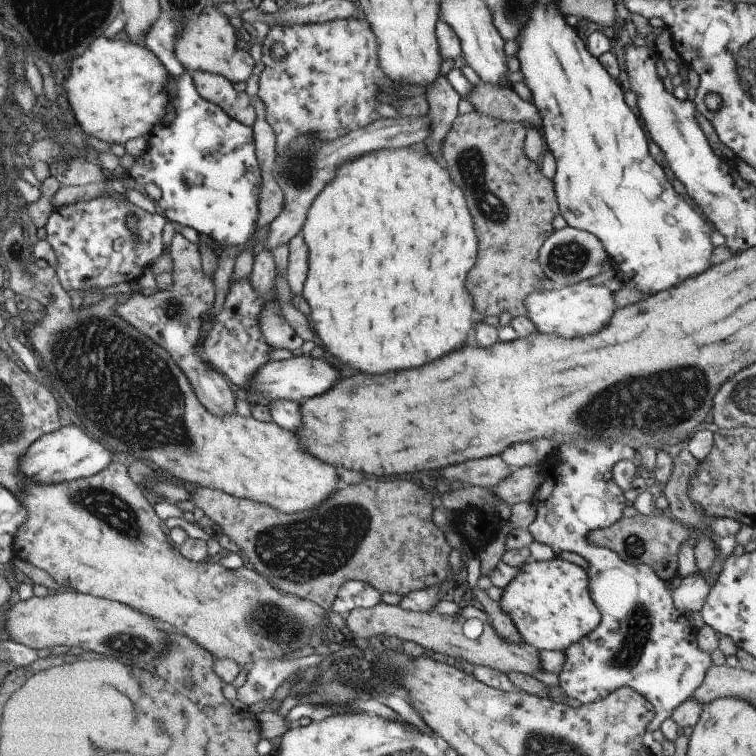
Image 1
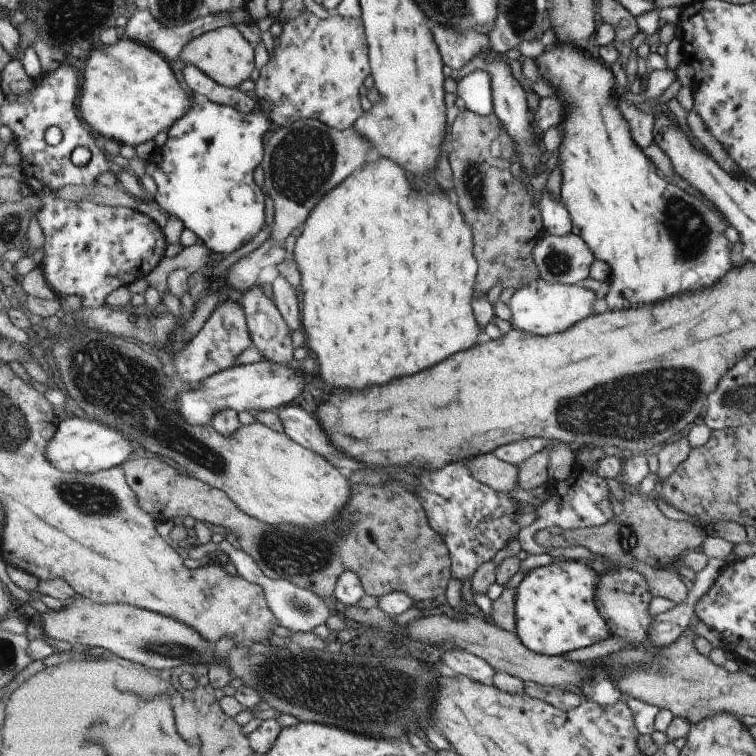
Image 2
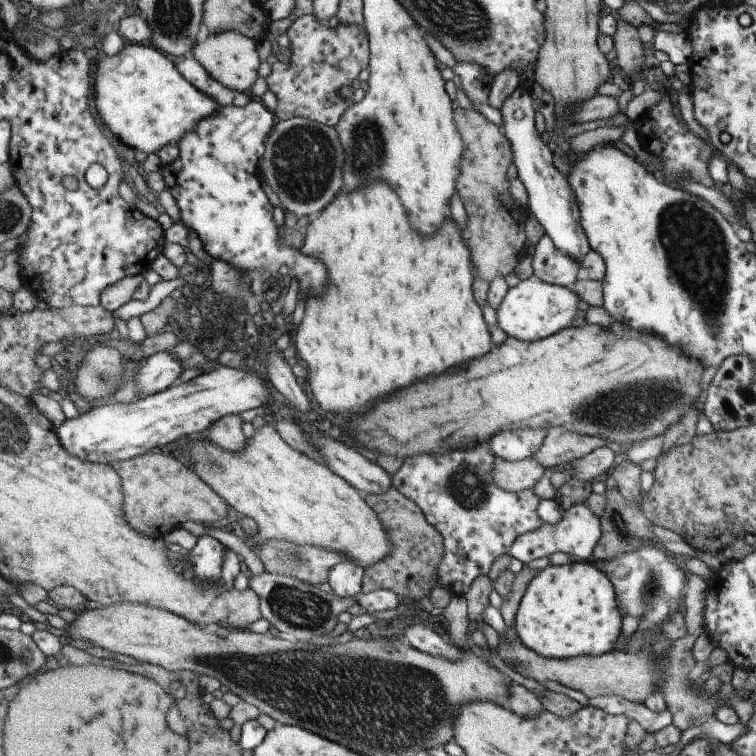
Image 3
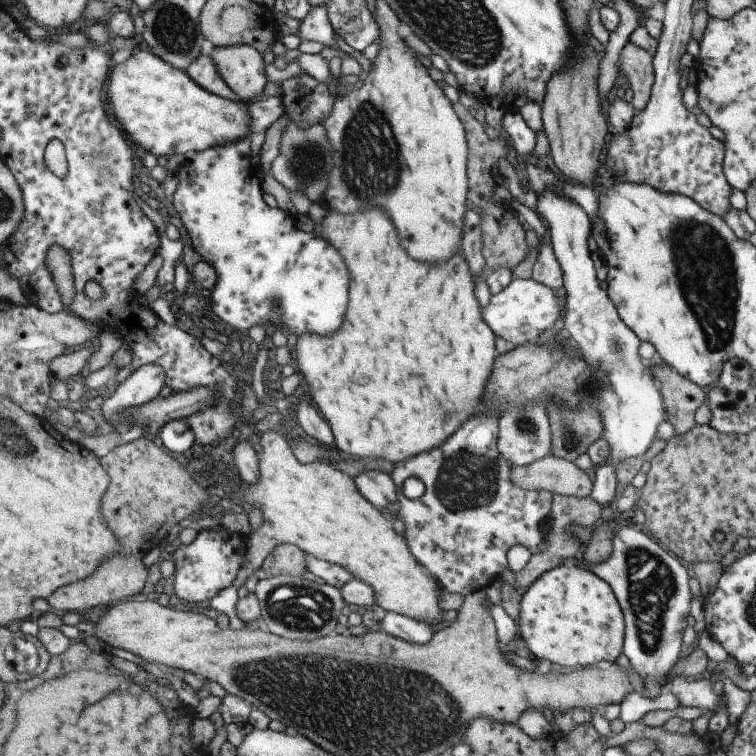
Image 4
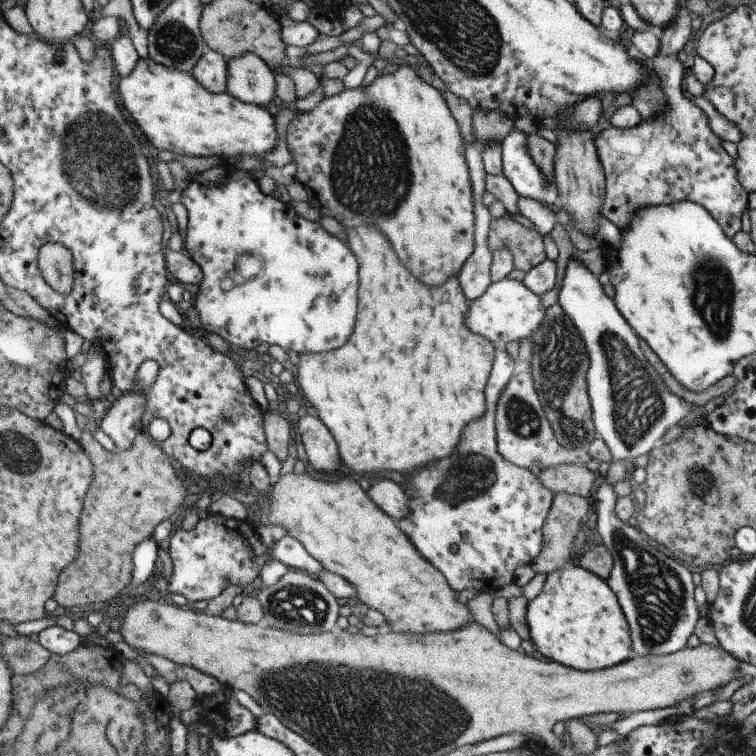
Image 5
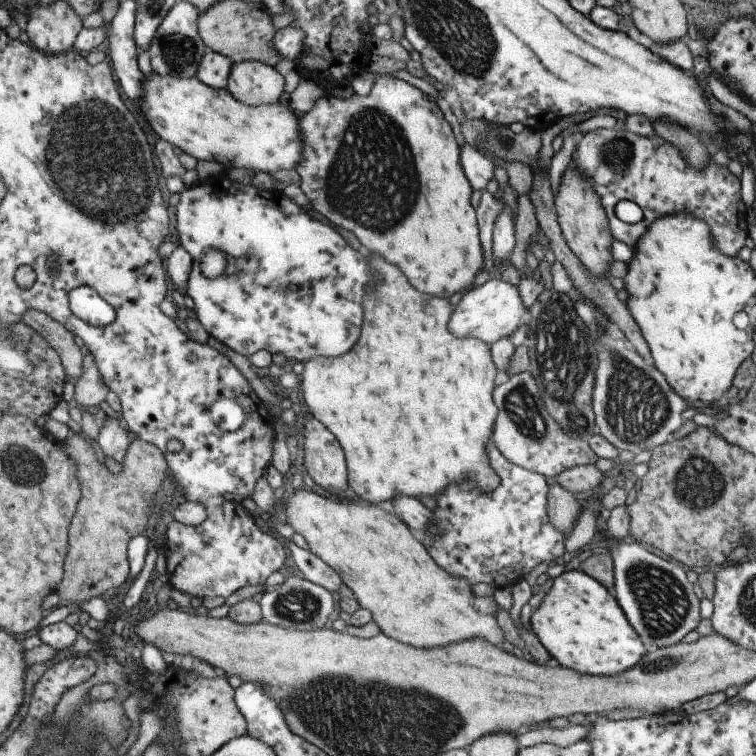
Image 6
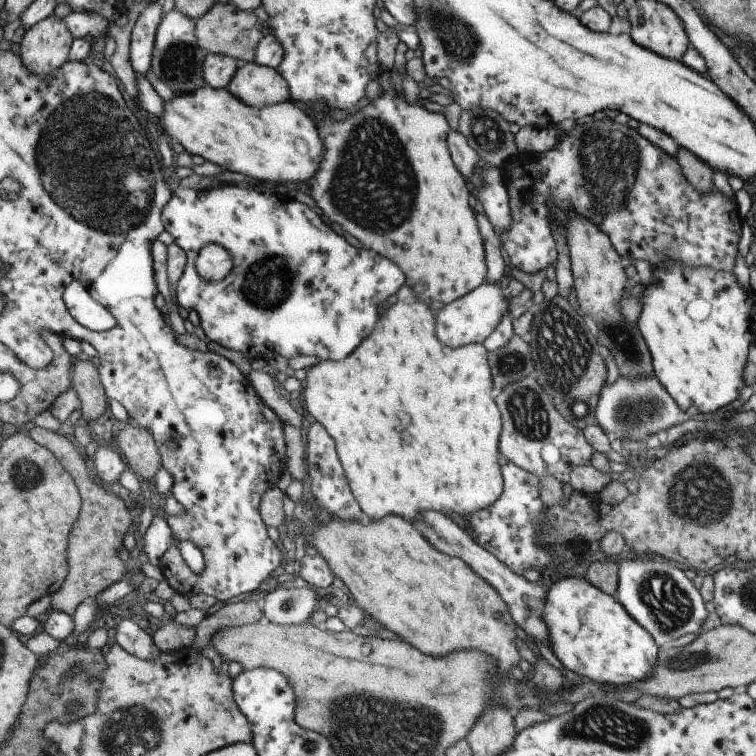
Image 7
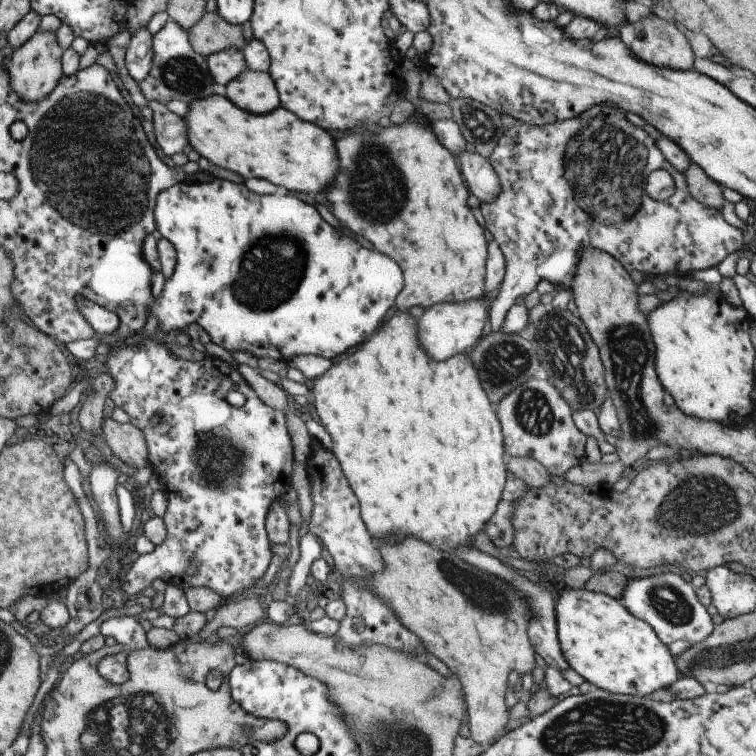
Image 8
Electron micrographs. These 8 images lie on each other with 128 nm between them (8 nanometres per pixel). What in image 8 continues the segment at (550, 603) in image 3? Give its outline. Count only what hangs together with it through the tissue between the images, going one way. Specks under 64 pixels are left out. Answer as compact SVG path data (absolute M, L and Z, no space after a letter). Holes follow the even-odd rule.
M561 587L556 591L555 619L560 650L566 658L566 662L586 682L594 684L598 689L604 689L617 695L640 694L645 697L646 694L652 694L660 688L668 688L670 684L674 684L676 680L682 678L668 645L658 638L649 624L632 616L621 600L585 588L572 590L572 588Z

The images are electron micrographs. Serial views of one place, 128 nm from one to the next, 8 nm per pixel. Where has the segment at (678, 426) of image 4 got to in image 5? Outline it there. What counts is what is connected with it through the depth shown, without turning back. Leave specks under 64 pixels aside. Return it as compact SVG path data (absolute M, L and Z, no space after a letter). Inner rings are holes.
M640 339L640 348L642 348L642 352L644 352L648 362L654 367L654 370L659 372L660 376L662 376L664 384L668 386L668 390L670 390L672 394L680 396L682 400L686 400L686 402L694 404L696 408L704 406L704 404L714 398L721 399L737 384L737 380L734 378L734 375L729 374L722 380L716 382L714 386L710 386L708 390L704 390L704 392L692 392L692 390L684 388L684 386L680 385L678 380L674 379L674 376L670 374L666 365L658 358L657 354L652 352L650 346L645 343L645 340Z

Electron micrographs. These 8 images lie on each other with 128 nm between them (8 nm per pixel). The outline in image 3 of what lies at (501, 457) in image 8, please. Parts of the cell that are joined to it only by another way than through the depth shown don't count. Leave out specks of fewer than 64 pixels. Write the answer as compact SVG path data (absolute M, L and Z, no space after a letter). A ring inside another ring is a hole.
M376 182L372 186L348 192L348 196L344 194L346 191L340 191L335 198L326 205L316 216L311 217L306 227L306 237L300 248L302 254L306 256L316 256L318 260L322 258L322 264L326 262L328 270L330 270L330 292L326 292L326 296L322 298L305 299L305 312L301 323L296 328L296 338L294 344L297 351L297 357L301 363L307 368L307 380L310 382L310 390L314 398L318 400L318 404L322 406L322 410L336 414L336 416L346 416L346 414L360 414L360 412L368 412L372 410L372 406L376 404L376 400L394 394L402 388L408 388L416 382L426 380L426 376L440 376L452 368L460 368L464 364L468 364L470 360L482 358L486 352L492 350L492 338L490 337L489 324L483 317L482 305L474 300L473 293L473 260L465 235L461 231L460 226L456 226L456 222L451 217L444 222L444 226L440 228L440 232L436 232L436 236L420 240L420 236L410 230L406 214L398 202L398 196L394 190L388 188L388 184Z

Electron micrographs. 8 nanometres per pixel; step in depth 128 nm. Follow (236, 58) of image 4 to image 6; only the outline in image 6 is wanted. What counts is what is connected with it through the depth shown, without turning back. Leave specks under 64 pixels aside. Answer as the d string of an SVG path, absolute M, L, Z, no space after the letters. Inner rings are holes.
M244 60L233 63L227 89L242 104L274 104L284 92L284 78L273 66L258 60Z

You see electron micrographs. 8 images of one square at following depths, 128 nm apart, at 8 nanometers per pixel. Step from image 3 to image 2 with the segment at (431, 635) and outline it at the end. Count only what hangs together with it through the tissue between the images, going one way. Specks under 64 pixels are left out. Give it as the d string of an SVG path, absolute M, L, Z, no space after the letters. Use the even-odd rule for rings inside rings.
M454 647L441 655L442 663L456 674L470 678L470 680L484 684L486 679L493 678L496 670L492 669L484 660Z

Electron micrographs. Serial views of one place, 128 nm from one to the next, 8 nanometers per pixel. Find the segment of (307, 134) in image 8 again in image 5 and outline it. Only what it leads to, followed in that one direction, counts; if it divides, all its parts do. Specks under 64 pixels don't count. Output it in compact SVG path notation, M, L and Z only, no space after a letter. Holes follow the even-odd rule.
M139 58L134 70L128 76L120 76L118 96L122 98L124 108L134 118L144 136L160 150L170 150L186 156L266 156L278 144L276 120L268 110L261 105L246 104L227 92L214 94L208 92L191 73L180 72L166 68L163 64L154 62L152 58Z

